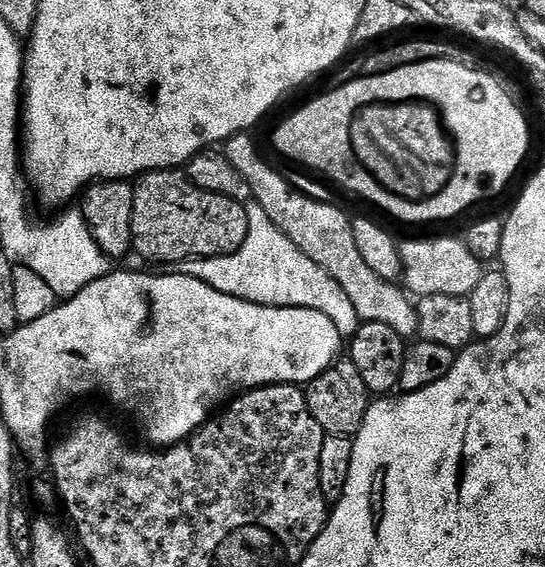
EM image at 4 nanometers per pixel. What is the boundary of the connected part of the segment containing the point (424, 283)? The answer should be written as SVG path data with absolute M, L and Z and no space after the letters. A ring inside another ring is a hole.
M459 237L416 238L413 242L401 241L399 248L402 282L409 295L425 298L441 294L467 298L474 292L482 273L482 264Z

